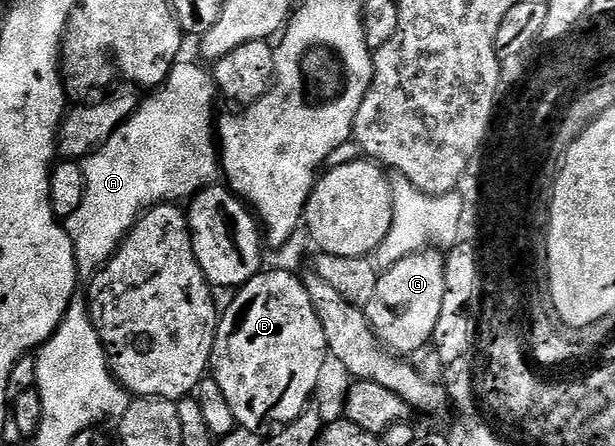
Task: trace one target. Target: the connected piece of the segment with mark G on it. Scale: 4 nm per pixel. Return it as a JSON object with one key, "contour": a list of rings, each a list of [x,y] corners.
{"contour":[[[438,250],[419,251],[386,268],[377,281],[377,293],[365,309],[375,336],[388,351],[399,357],[411,357],[414,351],[435,338],[437,320],[441,317],[441,301],[445,301],[446,258]]]}

